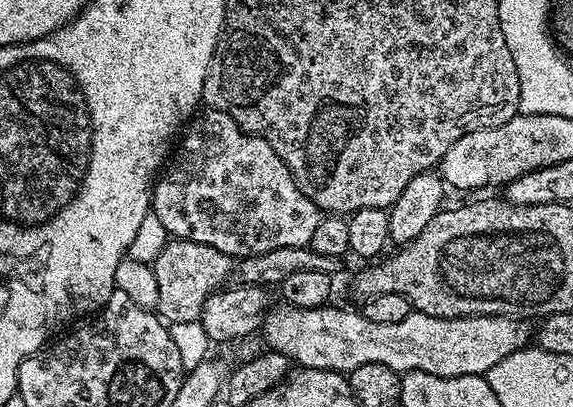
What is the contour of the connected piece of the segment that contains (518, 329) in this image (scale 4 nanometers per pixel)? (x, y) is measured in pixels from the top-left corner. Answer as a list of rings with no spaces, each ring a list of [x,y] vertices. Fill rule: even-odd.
[[[287,302],[280,303],[279,308],[271,307],[267,311],[262,325],[260,327],[261,335],[266,335],[266,340],[273,351],[284,354],[295,365],[304,368],[327,368],[333,372],[341,372],[348,374],[352,370],[356,370],[356,366],[364,366],[368,362],[380,362],[384,366],[388,366],[392,370],[396,370],[399,374],[411,372],[412,370],[424,370],[430,374],[440,374],[441,376],[481,376],[492,366],[496,366],[496,362],[503,360],[508,354],[512,354],[516,350],[527,347],[532,340],[532,324],[526,320],[517,320],[514,316],[457,316],[451,314],[448,316],[433,316],[424,312],[410,311],[408,318],[404,318],[404,322],[372,322],[368,318],[364,318],[361,311],[354,310],[349,312],[346,308],[330,308],[331,306],[321,306],[319,308],[300,308],[297,304]]]

